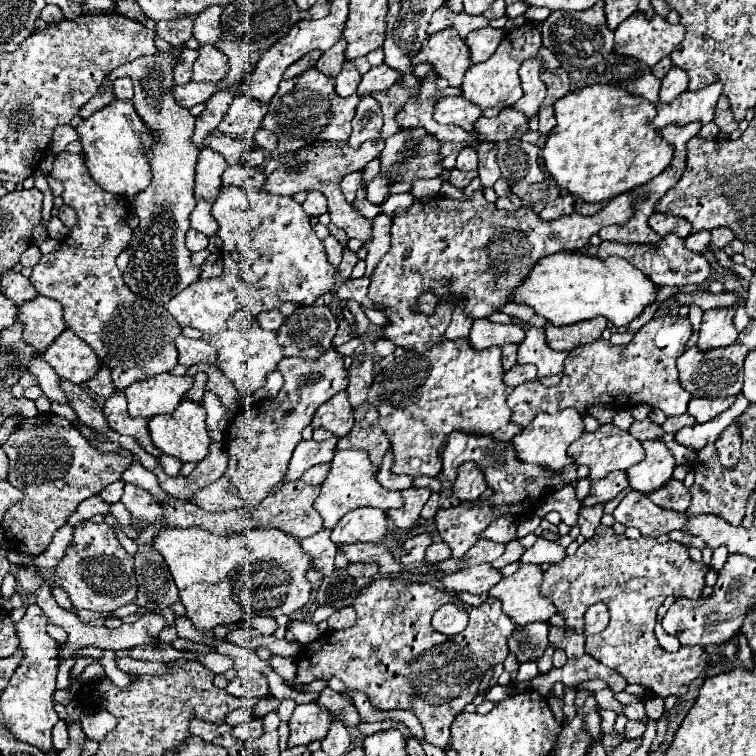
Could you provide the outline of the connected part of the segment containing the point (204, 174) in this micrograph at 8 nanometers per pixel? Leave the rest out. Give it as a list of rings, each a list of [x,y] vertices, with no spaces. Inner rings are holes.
[[[203,147],[197,161],[197,173],[195,173],[195,199],[203,201],[215,201],[221,189],[221,175],[225,171],[227,163],[221,159],[221,155],[215,155],[215,151]]]

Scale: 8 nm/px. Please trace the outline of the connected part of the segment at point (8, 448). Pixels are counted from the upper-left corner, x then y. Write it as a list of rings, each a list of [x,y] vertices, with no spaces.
[[[53,413],[23,419],[3,449],[9,455],[7,481],[25,491],[25,499],[5,513],[5,541],[13,551],[31,557],[47,549],[55,531],[69,521],[81,501],[97,495],[109,483],[119,481],[131,465],[131,457],[97,451],[67,419]]]

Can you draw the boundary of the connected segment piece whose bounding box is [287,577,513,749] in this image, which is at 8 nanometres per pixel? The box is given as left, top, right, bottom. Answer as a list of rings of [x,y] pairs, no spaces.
[[[375,577],[355,599],[357,623],[351,629],[325,633],[321,639],[315,639],[313,643],[305,645],[303,653],[299,651],[295,657],[295,663],[297,663],[295,679],[293,683],[287,683],[287,685],[305,685],[315,679],[339,677],[349,689],[363,691],[369,697],[371,705],[377,709],[413,711],[425,729],[425,741],[445,749],[455,715],[461,713],[463,707],[475,699],[485,671],[505,661],[505,657],[509,655],[507,639],[513,633],[513,621],[501,611],[501,603],[489,597],[479,607],[467,607],[469,627],[463,633],[455,637],[439,635],[431,627],[431,617],[445,603],[455,603],[463,607],[463,603],[459,603],[457,597],[429,583],[411,583],[401,579]]]

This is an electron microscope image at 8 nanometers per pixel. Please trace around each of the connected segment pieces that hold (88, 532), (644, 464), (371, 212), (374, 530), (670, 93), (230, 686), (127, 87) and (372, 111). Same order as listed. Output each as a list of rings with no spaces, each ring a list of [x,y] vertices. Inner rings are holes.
[[[83,521],[75,527],[71,547],[55,567],[55,583],[65,589],[77,609],[113,613],[137,595],[137,579],[133,573],[133,557],[125,553],[111,527],[105,523]]]
[[[645,441],[643,449],[645,449],[645,459],[629,467],[627,475],[635,491],[651,493],[671,477],[675,467],[675,457],[663,441]]]
[[[365,197],[365,199],[361,199],[361,201],[357,201],[357,203],[355,203],[355,207],[357,207],[357,211],[359,211],[361,215],[365,215],[369,221],[373,221],[373,219],[379,215],[379,207],[377,207],[377,205],[373,205],[373,203],[369,203],[369,201],[367,201],[367,197]]]
[[[359,507],[345,515],[331,533],[335,545],[345,543],[375,543],[381,545],[387,533],[387,515],[371,507]]]
[[[673,67],[661,81],[661,99],[659,99],[659,103],[669,103],[677,95],[685,93],[687,91],[687,83],[689,83],[687,73],[681,67]]]
[[[243,667],[227,683],[225,691],[233,697],[265,697],[269,693],[269,685],[267,685],[267,677],[263,673]]]
[[[115,79],[113,81],[115,99],[131,99],[133,97],[133,83],[131,79]]]
[[[369,95],[361,97],[357,105],[357,113],[353,117],[353,133],[349,137],[349,145],[353,149],[361,147],[367,139],[375,139],[381,127],[383,127],[383,113],[379,103]]]

